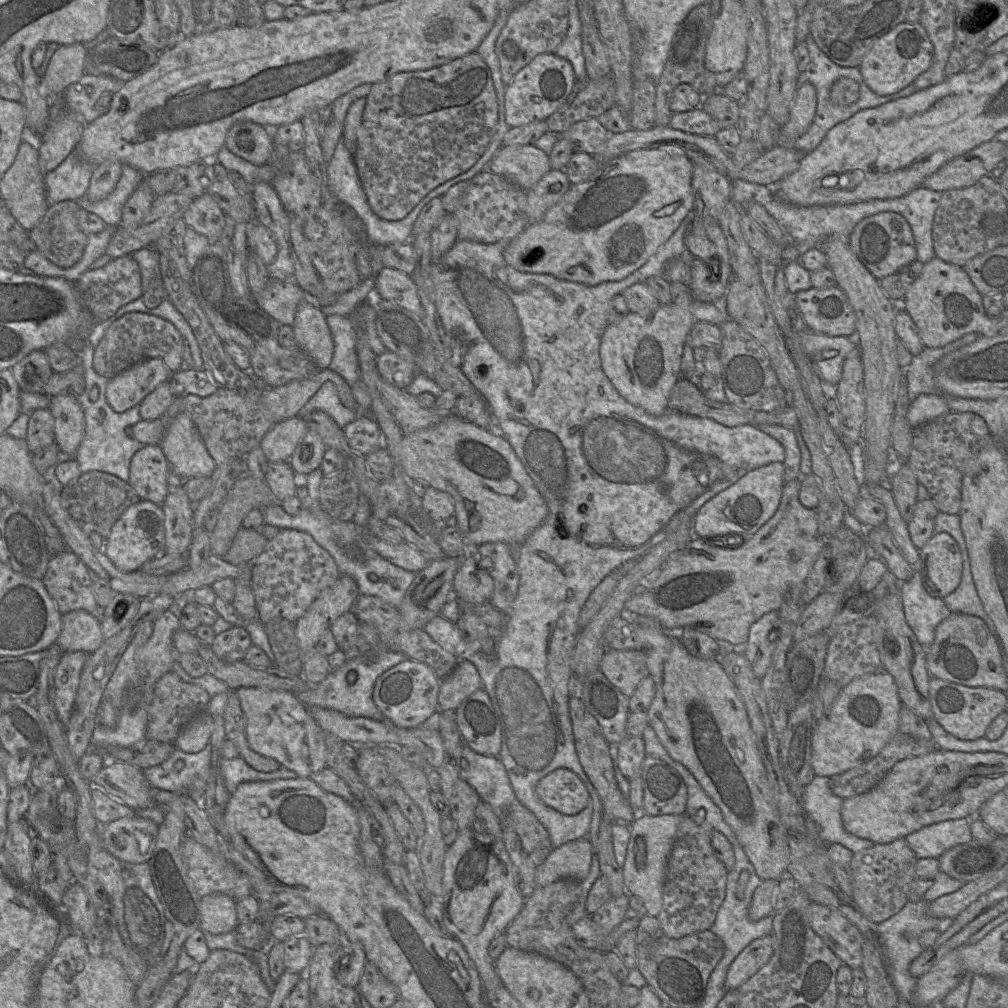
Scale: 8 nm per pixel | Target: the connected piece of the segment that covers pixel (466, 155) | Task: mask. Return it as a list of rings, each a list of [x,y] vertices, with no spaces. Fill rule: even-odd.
[[[476,51],[428,70],[401,72],[372,84],[366,96],[353,161],[371,209],[382,219],[404,218],[431,190],[471,168],[491,142],[498,104],[491,72]]]

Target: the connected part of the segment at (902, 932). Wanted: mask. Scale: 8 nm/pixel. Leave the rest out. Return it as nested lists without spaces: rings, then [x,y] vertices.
[[[921,900],[919,902],[908,901],[897,914],[877,924],[877,931],[881,941],[881,951],[889,972],[891,982],[894,988],[897,990],[899,996],[911,1004],[913,1004],[912,998],[917,978],[914,978],[910,974],[909,966],[911,962],[916,959],[924,950],[918,939],[927,930],[938,930],[942,932],[944,930],[945,920],[952,919],[941,919],[931,915],[928,911],[928,903],[924,900]]]

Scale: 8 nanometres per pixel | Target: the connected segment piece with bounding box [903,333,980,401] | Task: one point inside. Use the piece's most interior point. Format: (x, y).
(919, 377)

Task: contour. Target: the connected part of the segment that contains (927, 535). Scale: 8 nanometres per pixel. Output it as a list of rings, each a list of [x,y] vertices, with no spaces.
[[[932,498],[918,500],[908,530],[913,544],[920,550],[935,533],[934,524],[939,510]]]

